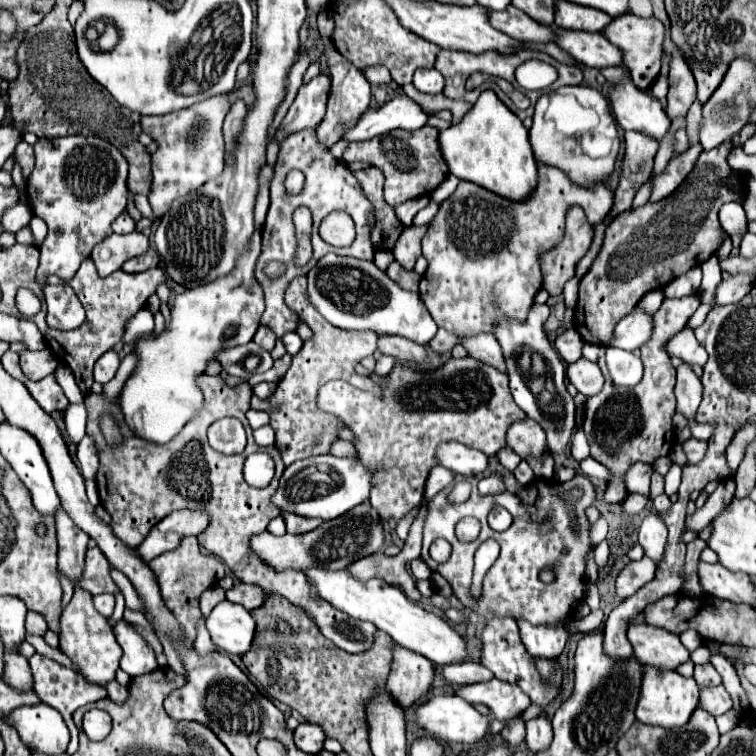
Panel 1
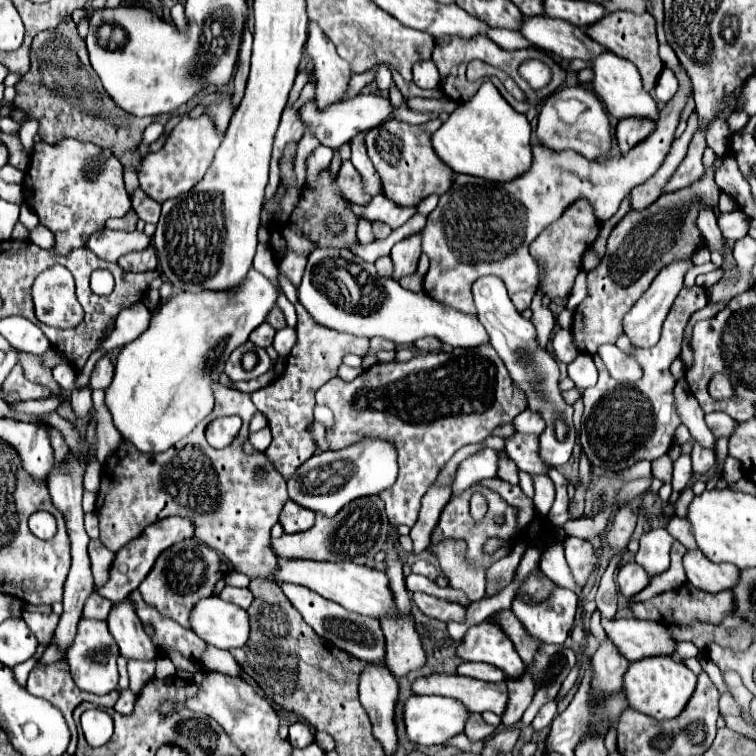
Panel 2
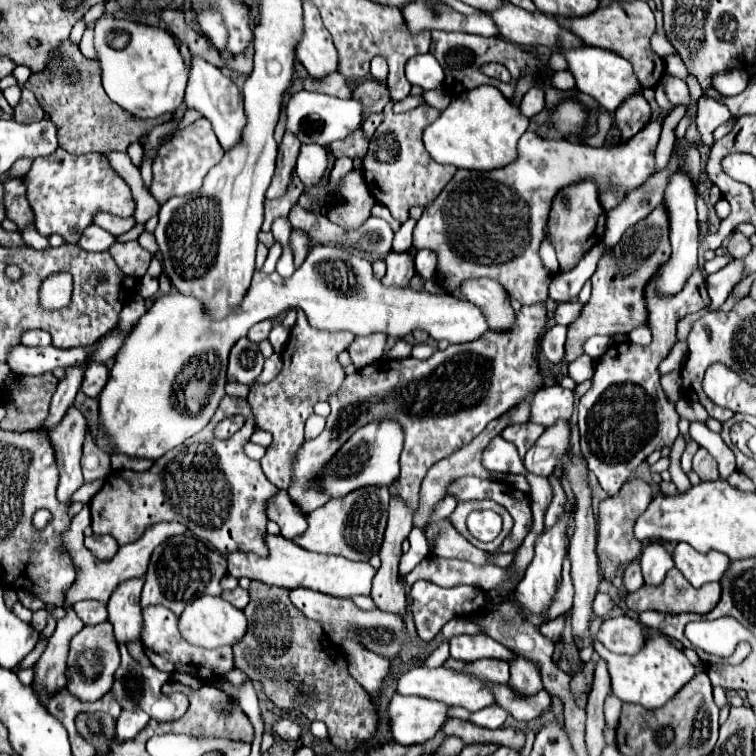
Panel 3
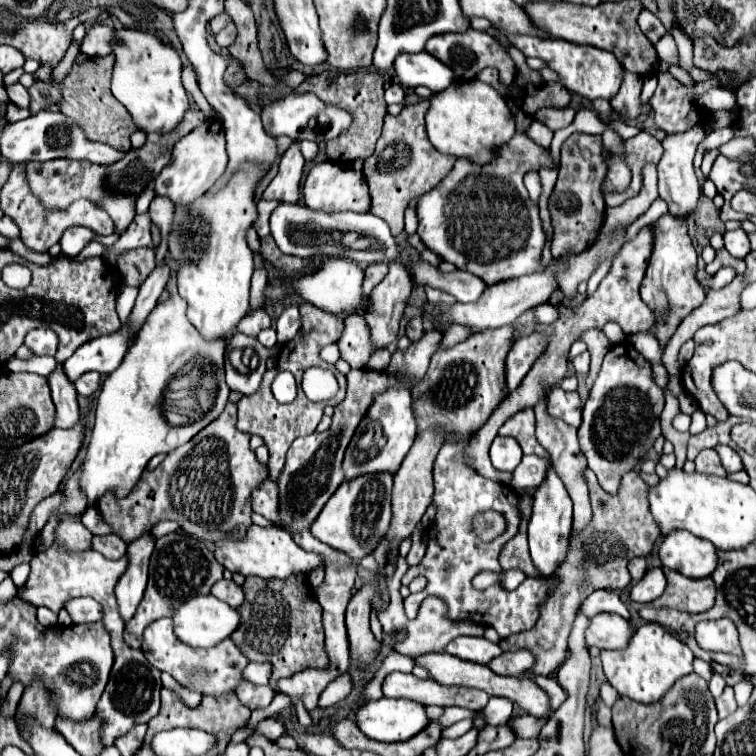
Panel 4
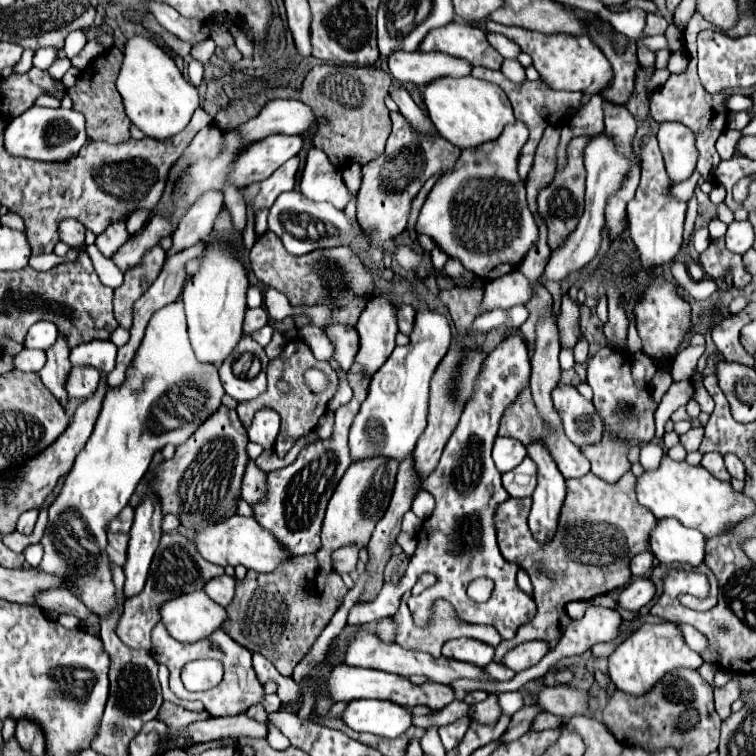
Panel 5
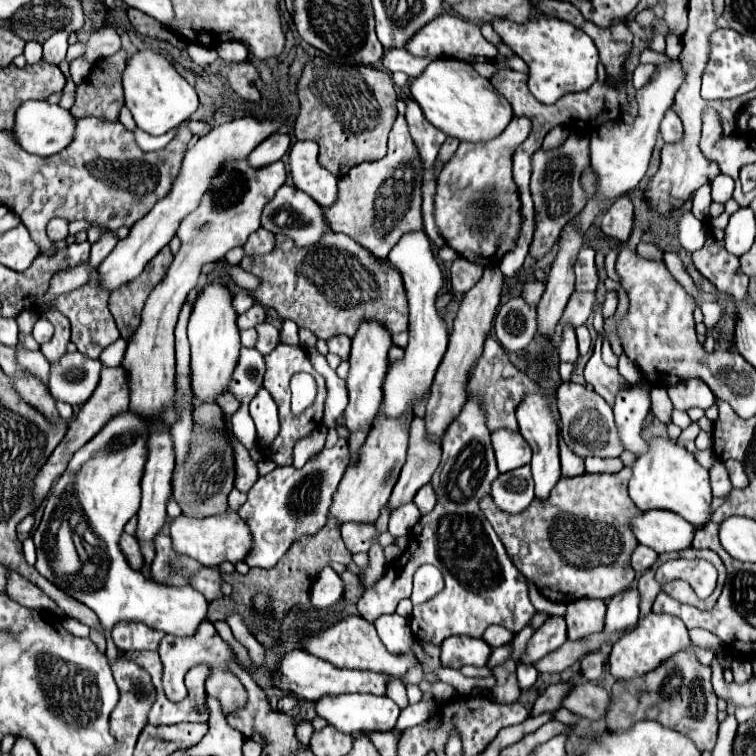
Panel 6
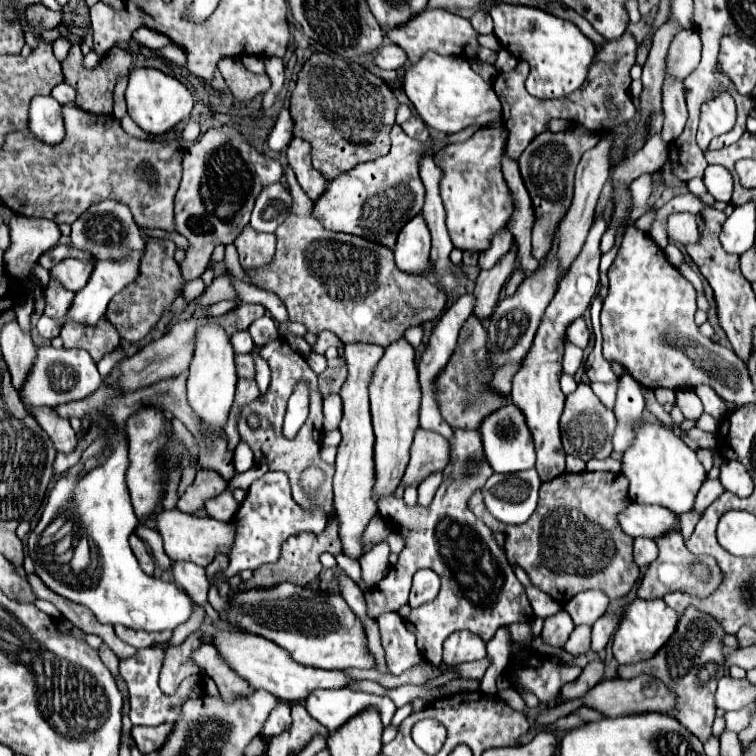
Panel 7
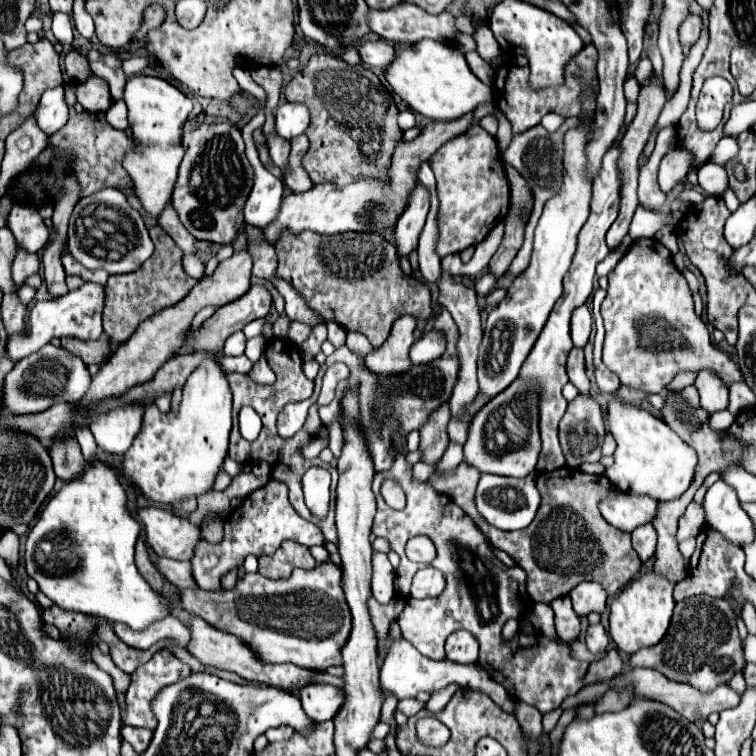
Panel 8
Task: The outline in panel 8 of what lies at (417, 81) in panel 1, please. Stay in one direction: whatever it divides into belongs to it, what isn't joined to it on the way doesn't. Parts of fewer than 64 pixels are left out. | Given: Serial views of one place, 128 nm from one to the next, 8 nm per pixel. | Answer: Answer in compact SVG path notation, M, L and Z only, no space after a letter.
M364 40L358 46L358 54L368 68L386 68L394 58L394 46L386 40Z

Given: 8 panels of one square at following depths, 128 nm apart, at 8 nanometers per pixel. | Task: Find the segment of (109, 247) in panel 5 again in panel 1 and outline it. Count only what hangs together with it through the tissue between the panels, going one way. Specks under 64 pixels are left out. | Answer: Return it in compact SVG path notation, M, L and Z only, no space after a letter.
M64 136L64 138L40 138L34 144L36 166L26 180L26 200L30 210L48 224L48 236L40 246L40 268L38 280L50 274L58 274L62 280L70 280L80 262L90 256L94 244L112 234L110 224L126 210L126 176L128 162L124 156L106 140L98 136Z

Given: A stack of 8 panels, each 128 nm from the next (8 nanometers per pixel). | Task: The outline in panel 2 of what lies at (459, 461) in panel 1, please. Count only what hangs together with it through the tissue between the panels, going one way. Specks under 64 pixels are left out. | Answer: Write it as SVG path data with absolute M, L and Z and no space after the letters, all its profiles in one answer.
M484 448L472 456L468 456L464 462L460 462L458 472L456 472L456 480L452 484L452 492L458 496L462 494L468 486L476 484L478 480L484 478L496 478L498 472L498 462L500 462L500 454L494 448Z

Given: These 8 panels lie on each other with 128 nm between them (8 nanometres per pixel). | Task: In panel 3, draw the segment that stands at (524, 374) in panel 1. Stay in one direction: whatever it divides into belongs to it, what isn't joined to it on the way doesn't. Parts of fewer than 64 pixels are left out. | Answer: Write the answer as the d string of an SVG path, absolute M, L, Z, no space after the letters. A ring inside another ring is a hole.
M470 278L460 284L464 300L470 300L488 316L492 330L504 330L512 326L514 312L508 312L508 300L504 300L506 290L488 278ZM564 420L560 424L554 424L552 428L546 428L532 446L532 450L524 456L526 472L548 478L556 468L560 452L564 452L564 448L568 446L568 438L570 438L570 424Z

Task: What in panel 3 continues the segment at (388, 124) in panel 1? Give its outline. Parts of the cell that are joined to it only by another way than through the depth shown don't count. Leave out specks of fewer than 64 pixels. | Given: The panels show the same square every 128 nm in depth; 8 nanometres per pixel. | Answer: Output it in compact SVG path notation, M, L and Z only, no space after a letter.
M300 90L296 94L290 96L288 104L284 106L284 114L286 114L286 130L292 132L300 142L304 144L320 144L320 146L328 146L334 140L342 140L344 136L348 136L352 130L356 130L356 126L362 124L362 104L356 100L340 100L328 94L320 94L320 92L308 92L308 90Z

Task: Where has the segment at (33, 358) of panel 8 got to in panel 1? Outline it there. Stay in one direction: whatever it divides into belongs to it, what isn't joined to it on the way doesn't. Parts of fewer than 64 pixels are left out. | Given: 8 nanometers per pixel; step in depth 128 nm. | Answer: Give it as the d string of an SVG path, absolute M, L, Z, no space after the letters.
M108 350L96 364L94 364L94 380L100 382L100 384L106 384L114 378L116 370L120 366L120 358L116 352Z

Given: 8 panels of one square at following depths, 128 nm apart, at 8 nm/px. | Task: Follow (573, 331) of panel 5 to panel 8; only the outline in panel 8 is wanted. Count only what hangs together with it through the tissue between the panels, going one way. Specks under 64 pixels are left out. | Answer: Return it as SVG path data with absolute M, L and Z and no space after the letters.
M572 348L570 356L568 356L568 378L578 388L580 394L590 392L590 380L584 370L584 352L580 348Z

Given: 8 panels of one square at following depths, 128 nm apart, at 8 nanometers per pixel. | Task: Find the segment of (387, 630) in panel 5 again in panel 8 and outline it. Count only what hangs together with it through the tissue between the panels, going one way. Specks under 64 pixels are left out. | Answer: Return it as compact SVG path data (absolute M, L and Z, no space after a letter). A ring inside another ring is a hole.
M374 552L372 566L374 566L372 594L380 604L388 604L396 596L396 592L394 592L394 568L388 562L386 554L380 554L380 552ZM404 638L396 644L392 644L382 668L380 668L380 690L384 699L388 694L392 693L400 701L405 698L415 698L419 692L440 692L442 688L446 688L448 684L460 684L460 686L468 686L474 690L482 690L488 692L492 696L492 700L506 712L514 714L514 702L502 702L506 690L504 686L496 684L480 666L476 664L456 664L452 660L430 660L426 656L422 656L410 642L406 642Z

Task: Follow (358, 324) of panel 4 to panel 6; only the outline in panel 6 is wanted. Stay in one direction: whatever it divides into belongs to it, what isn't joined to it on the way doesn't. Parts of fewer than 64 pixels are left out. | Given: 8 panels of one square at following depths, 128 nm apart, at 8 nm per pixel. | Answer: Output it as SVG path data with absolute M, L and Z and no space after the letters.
M332 336L328 340L328 350L338 354L342 360L348 360L350 354L350 338L348 336Z

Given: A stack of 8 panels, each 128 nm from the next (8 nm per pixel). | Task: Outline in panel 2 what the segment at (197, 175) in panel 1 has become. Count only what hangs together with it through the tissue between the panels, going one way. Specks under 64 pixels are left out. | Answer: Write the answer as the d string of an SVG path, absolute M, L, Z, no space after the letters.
M202 114L200 118L184 116L180 124L170 132L162 150L152 152L142 160L138 170L140 186L144 188L144 192L148 192L148 196L152 196L160 204L166 202L168 198L176 198L188 192L206 174L220 142L222 142L222 136L216 132L216 128L212 128L212 122L208 120L206 114Z

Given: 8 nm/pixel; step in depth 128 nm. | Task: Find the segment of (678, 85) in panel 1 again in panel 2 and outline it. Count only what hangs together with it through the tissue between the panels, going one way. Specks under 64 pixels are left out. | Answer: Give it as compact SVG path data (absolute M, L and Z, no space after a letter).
M678 70L676 74L680 92L660 110L656 120L658 128L626 154L586 160L574 150L556 152L538 142L532 144L532 166L510 182L490 182L458 174L454 184L440 196L436 210L430 212L422 230L422 252L430 258L430 270L424 276L424 292L460 312L476 314L470 286L476 278L494 274L504 280L514 306L520 312L526 310L538 288L538 264L528 252L530 242L578 198L590 200L598 220L608 220L620 208L628 192L644 184L662 166L690 88L686 72Z

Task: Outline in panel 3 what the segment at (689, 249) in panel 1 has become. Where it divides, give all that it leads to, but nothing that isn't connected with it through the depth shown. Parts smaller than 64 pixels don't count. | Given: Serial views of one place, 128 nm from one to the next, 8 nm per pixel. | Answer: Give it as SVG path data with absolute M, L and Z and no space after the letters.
M656 208L650 216L646 216L644 220L640 220L640 224L636 224L636 228L630 228L624 234L624 240L620 240L620 244L616 248L612 248L612 252L608 252L608 256L602 256L598 262L598 268L594 272L592 280L592 298L584 304L582 314L568 324L568 338L566 338L566 354L564 354L564 362L570 364L572 360L576 360L582 354L582 344L586 338L602 334L602 336L612 336L612 334L630 334L634 328L644 326L648 322L648 312L646 312L646 304L644 304L644 284L650 280L652 272L670 258L670 240L668 240L668 216L664 216L664 208Z

